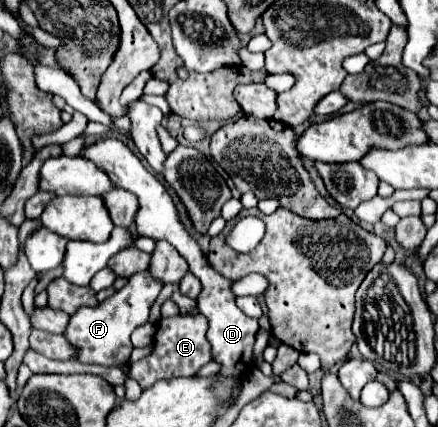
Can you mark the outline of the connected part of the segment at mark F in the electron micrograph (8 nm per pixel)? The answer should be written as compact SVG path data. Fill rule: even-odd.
M150 271L136 273L130 277L128 285L120 289L118 293L110 295L106 301L98 303L96 307L80 307L66 327L64 337L70 341L70 345L76 347L76 361L80 363L94 363L102 367L122 367L128 365L132 343L130 335L136 327L148 323L150 307L154 299L158 297L162 289L162 283L158 283Z

